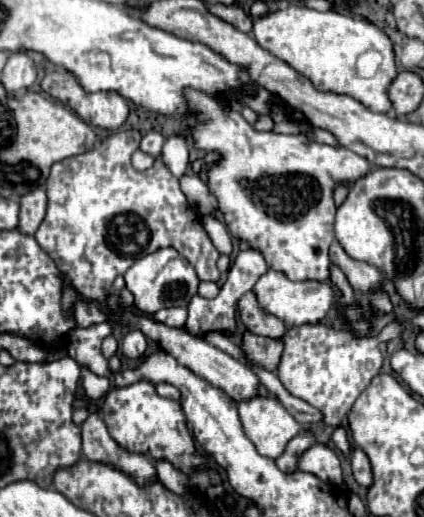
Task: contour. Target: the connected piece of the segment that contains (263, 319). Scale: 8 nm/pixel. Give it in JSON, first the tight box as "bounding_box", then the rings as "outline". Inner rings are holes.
{"bounding_box":[239,291,285,339],"outline":[[[251,291],[239,299],[239,317],[241,317],[241,323],[247,327],[247,331],[251,331],[255,335],[277,339],[277,337],[283,337],[283,333],[285,333],[283,321],[265,313],[257,305],[255,295]]]}

